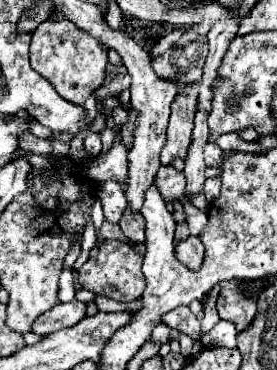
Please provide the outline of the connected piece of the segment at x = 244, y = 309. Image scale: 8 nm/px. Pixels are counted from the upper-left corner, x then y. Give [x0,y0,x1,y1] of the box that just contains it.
[217,280,257,332]

